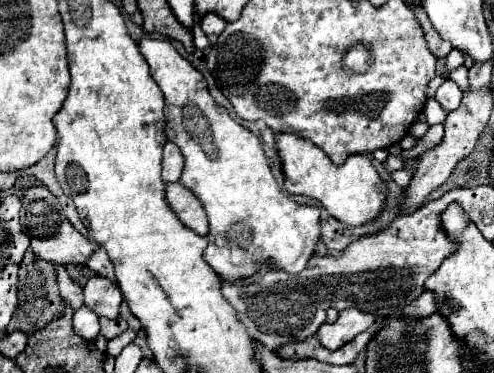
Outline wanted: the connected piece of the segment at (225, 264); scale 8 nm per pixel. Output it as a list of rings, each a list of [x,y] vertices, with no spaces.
[[[143,37],[139,41],[139,53],[149,63],[151,77],[155,79],[165,97],[167,141],[175,143],[185,157],[185,167],[179,181],[197,195],[209,219],[209,233],[207,233],[209,245],[203,253],[205,263],[211,265],[219,275],[223,275],[229,281],[253,275],[255,269],[269,259],[289,273],[303,271],[303,267],[307,265],[309,257],[315,251],[315,241],[319,239],[319,207],[295,203],[281,193],[275,177],[271,175],[259,139],[247,127],[231,119],[225,107],[213,101],[213,97],[207,91],[205,77],[187,59],[183,59],[169,41]]]

